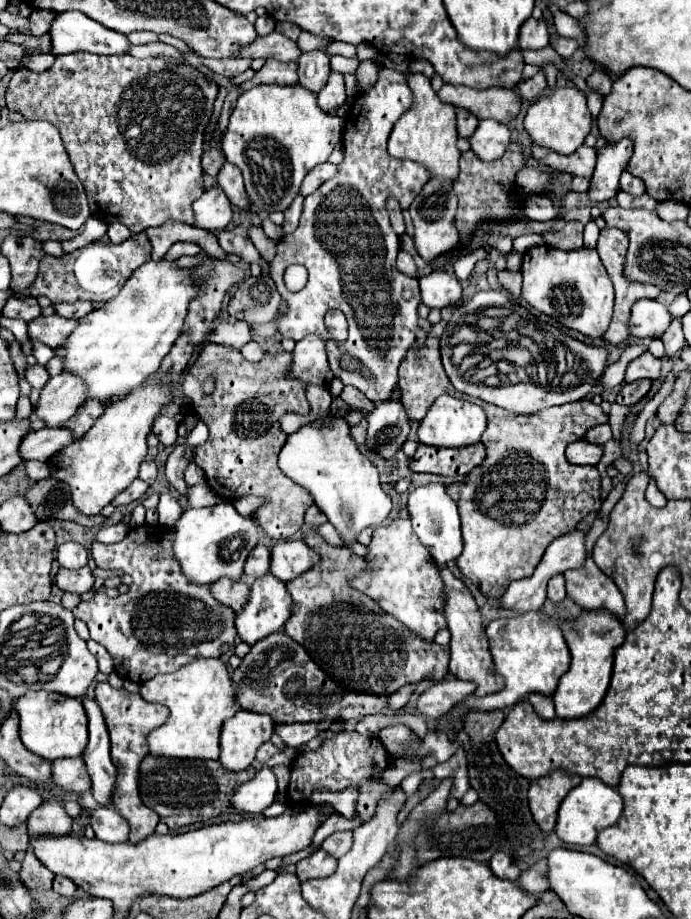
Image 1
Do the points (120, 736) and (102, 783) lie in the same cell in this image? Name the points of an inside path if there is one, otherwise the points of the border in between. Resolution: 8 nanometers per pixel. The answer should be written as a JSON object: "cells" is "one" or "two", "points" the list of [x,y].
{"cells":"two","points":[[94,699],[103,712],[107,731],[110,735],[110,754],[117,768],[117,786],[113,791],[112,806]]}

